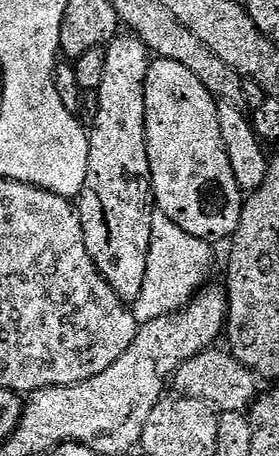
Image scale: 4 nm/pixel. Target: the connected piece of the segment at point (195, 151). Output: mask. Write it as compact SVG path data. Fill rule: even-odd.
M173 61L167 62L166 68L172 74L168 81L172 85L185 85L188 90L179 93L176 89L168 89L164 97L156 93L155 84L144 86L145 115L144 131L150 171L152 172L152 196L154 205L163 216L169 217L182 231L194 235L202 241L217 243L231 238L240 226L240 211L242 208L242 194L238 183L234 179L234 171L230 167L230 155L226 155L226 147L222 143L222 131L218 119L218 105L213 94L201 87L199 79L184 65Z

